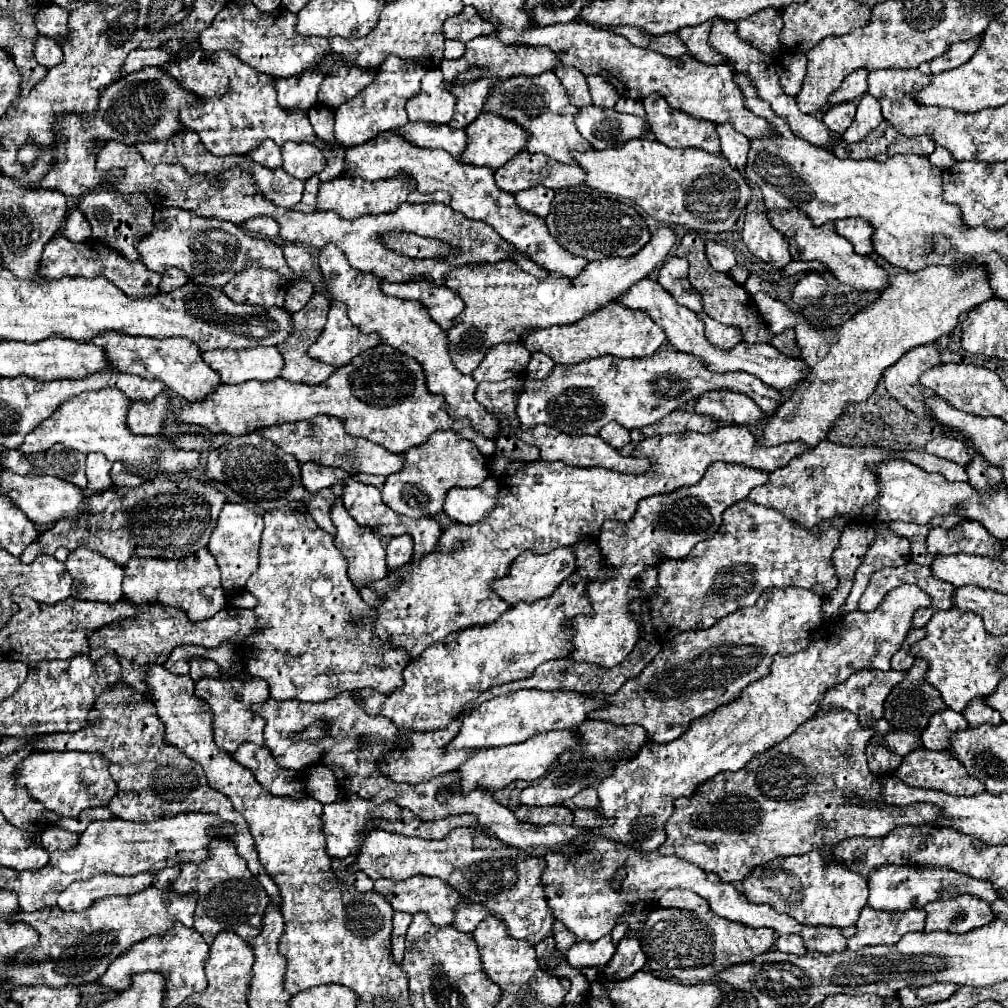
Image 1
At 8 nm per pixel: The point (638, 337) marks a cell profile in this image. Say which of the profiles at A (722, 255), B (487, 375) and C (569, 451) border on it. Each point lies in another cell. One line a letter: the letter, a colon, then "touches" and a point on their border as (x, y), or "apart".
A: apart
B: touches (526, 348)
C: apart

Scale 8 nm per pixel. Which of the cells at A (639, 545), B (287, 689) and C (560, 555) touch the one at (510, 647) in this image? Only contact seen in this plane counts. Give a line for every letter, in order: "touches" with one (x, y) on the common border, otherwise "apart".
A: touches (579, 614)
B: touches (389, 691)
C: touches (543, 597)

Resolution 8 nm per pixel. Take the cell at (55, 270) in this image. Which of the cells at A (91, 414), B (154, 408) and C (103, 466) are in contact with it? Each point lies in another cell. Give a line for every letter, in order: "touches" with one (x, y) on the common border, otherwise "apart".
A: apart
B: apart
C: apart

